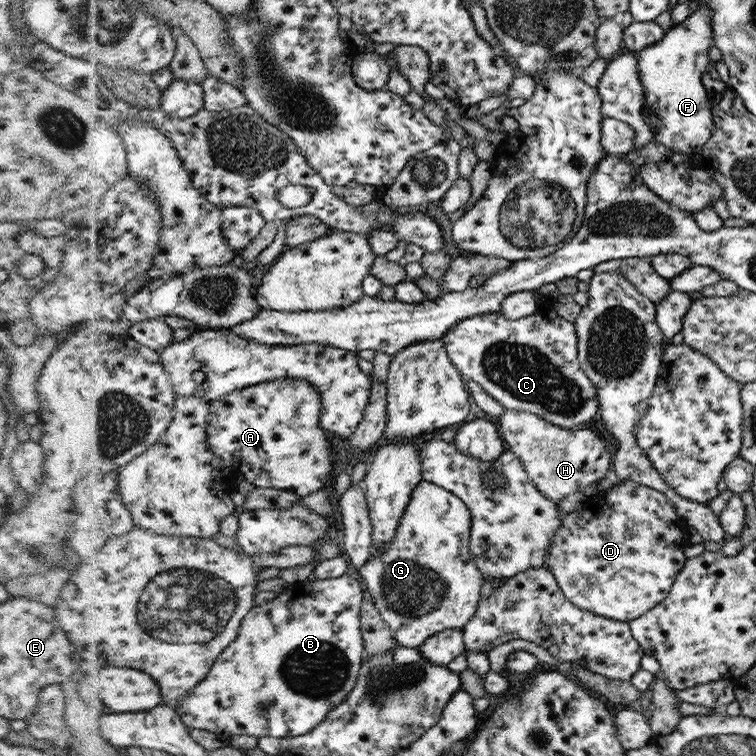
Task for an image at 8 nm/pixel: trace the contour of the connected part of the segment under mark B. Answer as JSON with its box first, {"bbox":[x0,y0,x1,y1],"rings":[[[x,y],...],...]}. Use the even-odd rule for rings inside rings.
{"bbox":[178,574,365,741],"rings":[[[344,574],[317,582],[310,595],[290,589],[269,603],[256,605],[244,621],[236,642],[220,656],[206,681],[180,703],[178,712],[186,726],[210,731],[225,741],[238,735],[250,735],[258,740],[300,737],[318,729],[354,690],[362,670],[365,657],[360,620],[363,598],[356,576]]]}

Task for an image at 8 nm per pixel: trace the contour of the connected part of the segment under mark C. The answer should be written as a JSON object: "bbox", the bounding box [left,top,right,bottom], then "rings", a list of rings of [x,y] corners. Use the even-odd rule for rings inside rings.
{"bbox":[442,305,599,428],"rings":[[[541,305],[532,316],[508,320],[506,316],[492,312],[480,314],[452,326],[446,336],[442,337],[447,354],[452,364],[460,371],[464,379],[470,378],[492,398],[499,401],[504,409],[523,410],[539,415],[560,428],[575,428],[578,424],[587,424],[598,412],[599,401],[596,387],[586,376],[577,359],[578,334],[575,324],[562,320],[556,314],[540,312]]]}

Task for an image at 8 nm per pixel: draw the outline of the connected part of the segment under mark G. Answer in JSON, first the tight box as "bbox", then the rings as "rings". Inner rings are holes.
{"bbox":[357,481,485,648],"rings":[[[420,481],[411,494],[395,537],[383,551],[371,551],[357,575],[366,584],[366,592],[372,596],[383,621],[394,632],[394,638],[400,646],[418,648],[428,637],[443,630],[464,629],[477,613],[476,602],[480,600],[480,588],[485,576],[482,576],[480,566],[470,556],[470,540],[470,508],[463,499],[446,487]]]}

